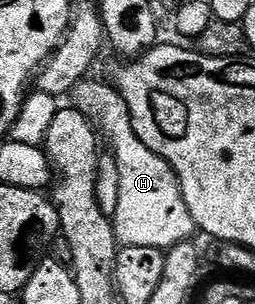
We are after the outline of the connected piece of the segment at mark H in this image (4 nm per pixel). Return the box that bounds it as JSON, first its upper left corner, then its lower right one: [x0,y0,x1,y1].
[71,77,195,249]

